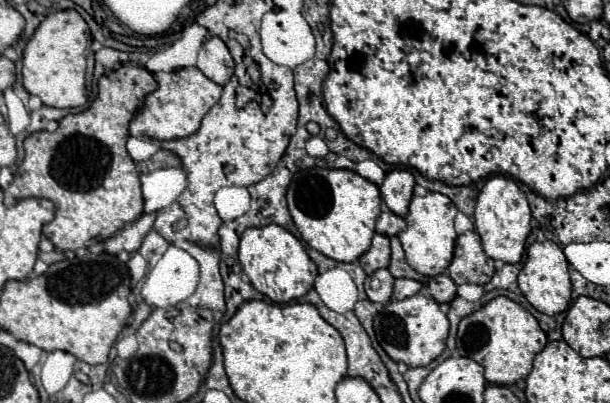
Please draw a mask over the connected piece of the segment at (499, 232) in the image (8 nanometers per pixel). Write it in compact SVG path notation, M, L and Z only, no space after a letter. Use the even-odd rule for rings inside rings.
M491 177L481 189L475 205L475 231L481 237L483 249L491 259L499 259L505 263L519 263L525 251L525 241L531 231L531 209L525 193L519 189L515 179L511 177Z

